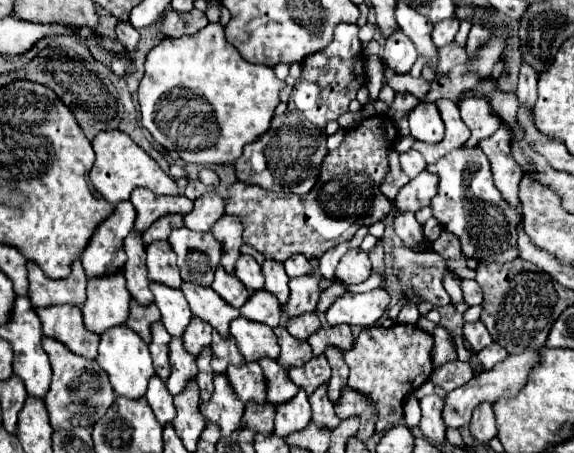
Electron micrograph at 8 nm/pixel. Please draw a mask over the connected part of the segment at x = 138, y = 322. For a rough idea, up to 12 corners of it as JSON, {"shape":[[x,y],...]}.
{"shape":[[130,302],[126,324],[150,342],[150,324],[160,320],[154,302]]}

